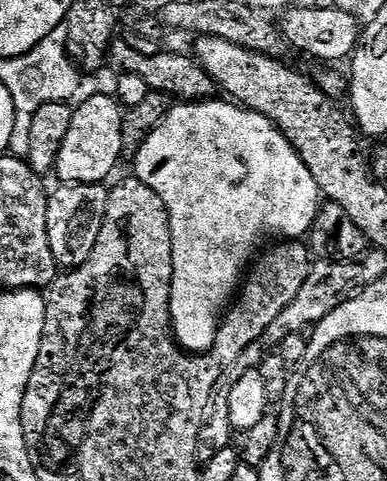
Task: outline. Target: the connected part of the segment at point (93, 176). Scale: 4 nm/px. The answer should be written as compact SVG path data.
M96 94L88 98L79 107L75 107L72 123L70 123L64 139L60 142L54 163L54 174L64 184L100 184L104 177L116 166L116 154L107 150L108 133L119 127L122 117L122 106L115 97L107 98L104 94Z

